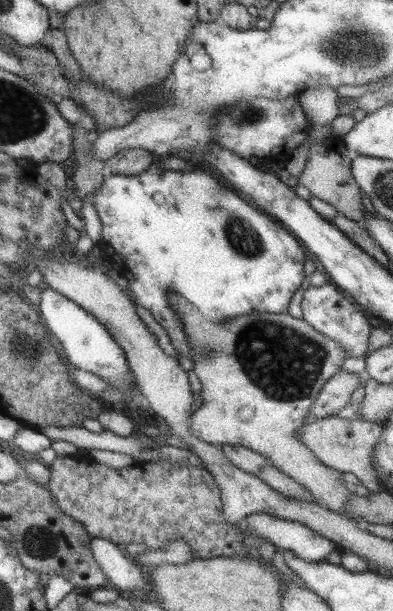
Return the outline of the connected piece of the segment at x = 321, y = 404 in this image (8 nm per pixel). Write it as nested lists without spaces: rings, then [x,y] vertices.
[[[344,370],[336,371],[320,389],[310,407],[310,419],[326,418],[346,406],[352,392],[361,386],[358,376]]]

